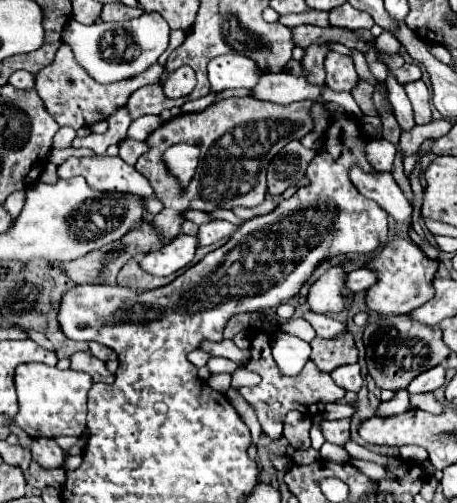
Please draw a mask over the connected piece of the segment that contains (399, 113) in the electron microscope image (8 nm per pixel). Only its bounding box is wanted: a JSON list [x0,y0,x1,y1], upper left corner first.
[385,69,415,131]

